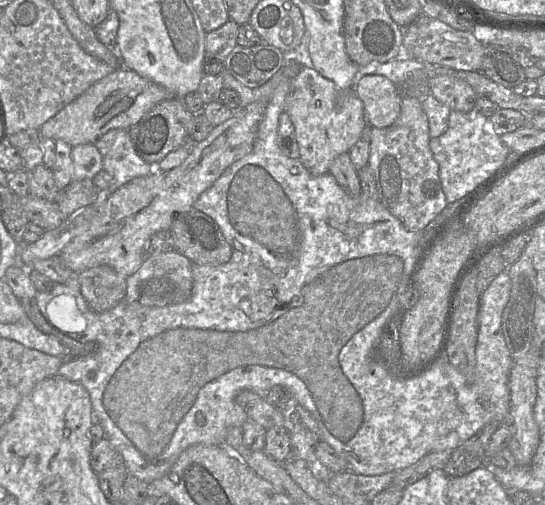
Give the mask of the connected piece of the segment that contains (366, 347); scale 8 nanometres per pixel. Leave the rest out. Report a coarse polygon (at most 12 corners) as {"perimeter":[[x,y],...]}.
{"perimeter":[[277,145],[201,193],[190,299],[34,298],[148,483],[288,389],[351,472],[509,420],[507,270],[473,382],[399,362],[423,253]]}

